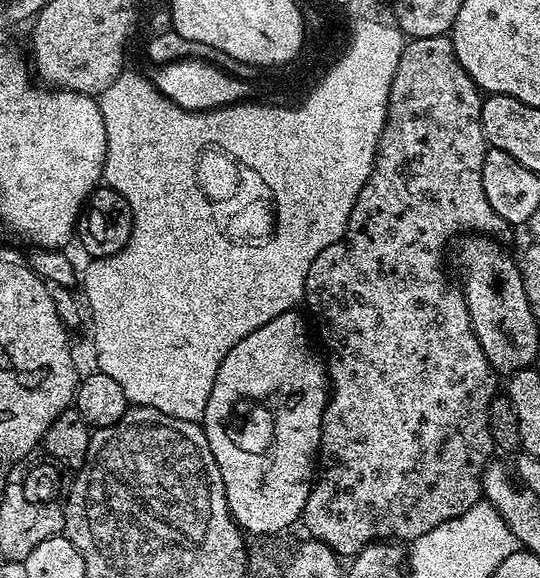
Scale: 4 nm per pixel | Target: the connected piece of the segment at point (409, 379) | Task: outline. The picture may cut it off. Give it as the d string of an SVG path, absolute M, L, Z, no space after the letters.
M451 37L411 39L405 45L390 84L388 119L384 122L382 136L376 146L376 165L373 166L372 174L366 180L362 192L358 192L358 200L350 212L350 220L343 238L326 248L326 252L322 252L318 260L310 264L310 272L304 285L303 305L308 306L309 315L312 313L316 317L316 322L320 325L320 338L324 341L322 354L326 359L330 393L322 416L318 469L314 474L312 491L306 500L302 526L312 533L309 535L315 541L329 546L341 559L351 560L368 545L383 543L385 540L399 540L401 543L410 544L418 536L430 532L430 528L438 528L438 524L446 524L446 520L462 516L462 512L481 501L484 469L494 454L488 421L490 404L498 394L498 375L486 360L486 352L482 352L482 344L478 342L478 336L468 315L468 302L457 287L455 290L448 283L448 278L444 275L444 249L447 248L448 241L459 234L496 236L494 234L500 229L505 229L505 222L498 216L498 212L494 212L494 208L490 208L490 200L486 200L486 191L482 189L482 160L485 149L482 132L482 92L474 84L474 80L470 80L466 68L458 64Z

